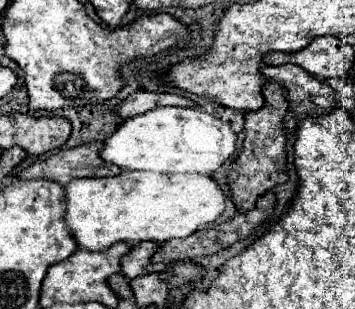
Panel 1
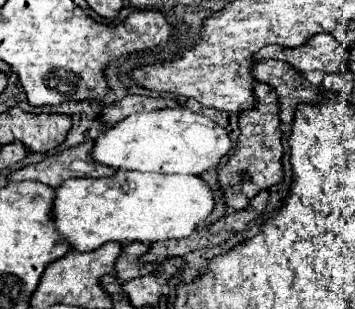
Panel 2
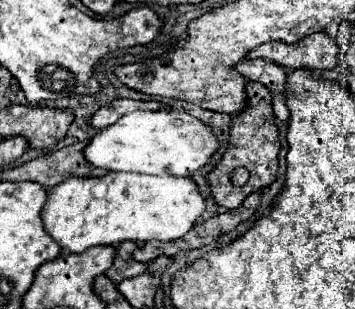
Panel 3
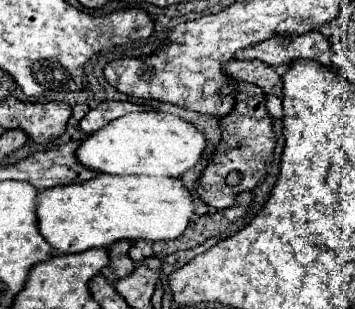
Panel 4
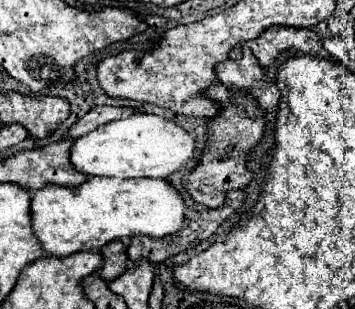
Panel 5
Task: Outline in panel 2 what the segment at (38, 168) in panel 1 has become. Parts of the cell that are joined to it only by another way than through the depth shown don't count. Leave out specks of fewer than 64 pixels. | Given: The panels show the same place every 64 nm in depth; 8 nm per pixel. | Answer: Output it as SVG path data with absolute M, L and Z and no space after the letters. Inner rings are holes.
M86 140L74 148L56 152L52 156L46 156L38 164L24 166L20 170L14 170L8 174L10 180L38 180L50 188L58 188L66 178L80 178L80 176L90 176L90 178L104 178L112 176L112 168L96 164L90 158L94 142Z

